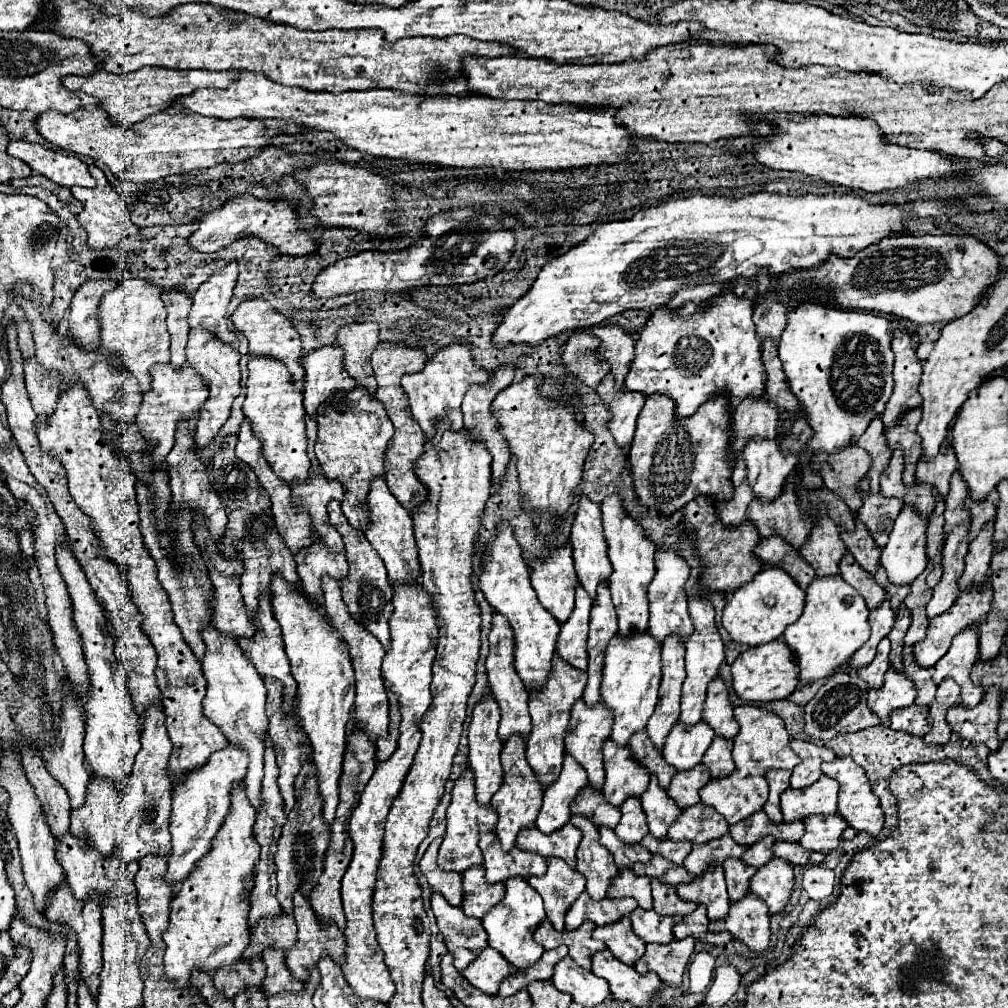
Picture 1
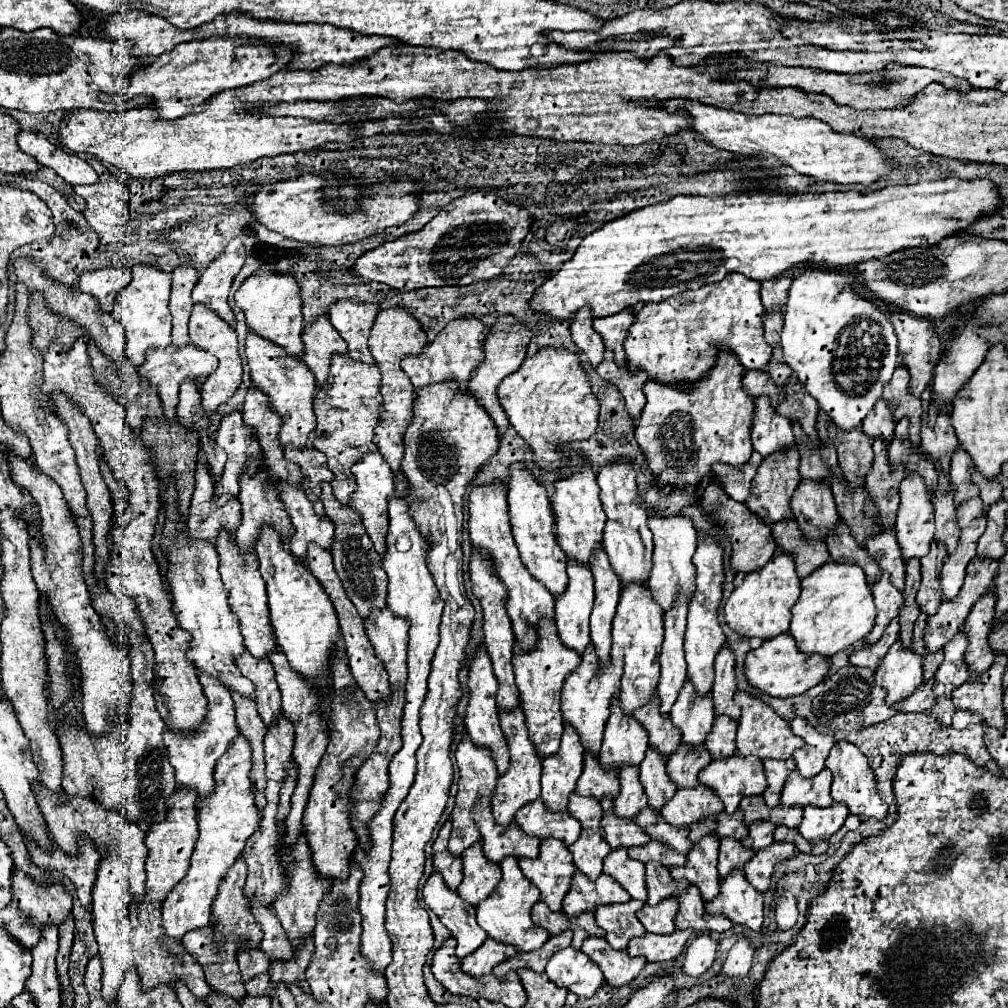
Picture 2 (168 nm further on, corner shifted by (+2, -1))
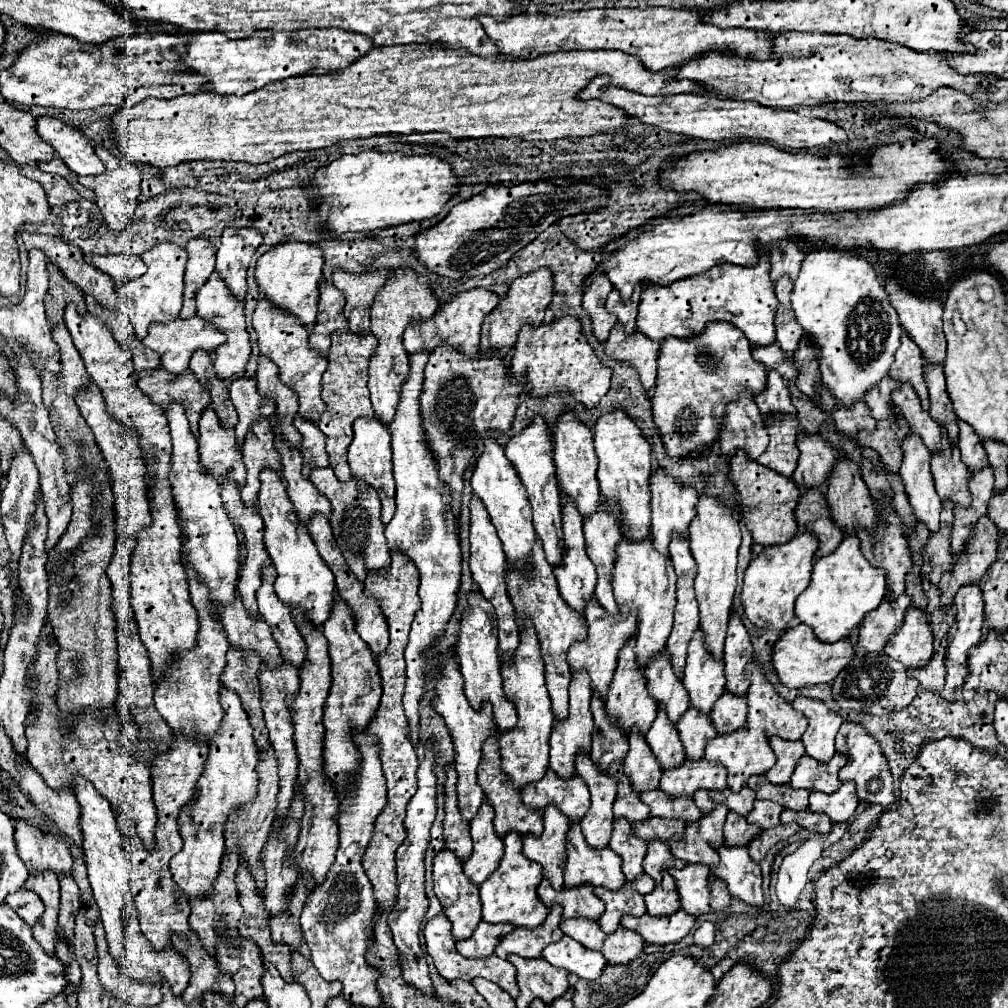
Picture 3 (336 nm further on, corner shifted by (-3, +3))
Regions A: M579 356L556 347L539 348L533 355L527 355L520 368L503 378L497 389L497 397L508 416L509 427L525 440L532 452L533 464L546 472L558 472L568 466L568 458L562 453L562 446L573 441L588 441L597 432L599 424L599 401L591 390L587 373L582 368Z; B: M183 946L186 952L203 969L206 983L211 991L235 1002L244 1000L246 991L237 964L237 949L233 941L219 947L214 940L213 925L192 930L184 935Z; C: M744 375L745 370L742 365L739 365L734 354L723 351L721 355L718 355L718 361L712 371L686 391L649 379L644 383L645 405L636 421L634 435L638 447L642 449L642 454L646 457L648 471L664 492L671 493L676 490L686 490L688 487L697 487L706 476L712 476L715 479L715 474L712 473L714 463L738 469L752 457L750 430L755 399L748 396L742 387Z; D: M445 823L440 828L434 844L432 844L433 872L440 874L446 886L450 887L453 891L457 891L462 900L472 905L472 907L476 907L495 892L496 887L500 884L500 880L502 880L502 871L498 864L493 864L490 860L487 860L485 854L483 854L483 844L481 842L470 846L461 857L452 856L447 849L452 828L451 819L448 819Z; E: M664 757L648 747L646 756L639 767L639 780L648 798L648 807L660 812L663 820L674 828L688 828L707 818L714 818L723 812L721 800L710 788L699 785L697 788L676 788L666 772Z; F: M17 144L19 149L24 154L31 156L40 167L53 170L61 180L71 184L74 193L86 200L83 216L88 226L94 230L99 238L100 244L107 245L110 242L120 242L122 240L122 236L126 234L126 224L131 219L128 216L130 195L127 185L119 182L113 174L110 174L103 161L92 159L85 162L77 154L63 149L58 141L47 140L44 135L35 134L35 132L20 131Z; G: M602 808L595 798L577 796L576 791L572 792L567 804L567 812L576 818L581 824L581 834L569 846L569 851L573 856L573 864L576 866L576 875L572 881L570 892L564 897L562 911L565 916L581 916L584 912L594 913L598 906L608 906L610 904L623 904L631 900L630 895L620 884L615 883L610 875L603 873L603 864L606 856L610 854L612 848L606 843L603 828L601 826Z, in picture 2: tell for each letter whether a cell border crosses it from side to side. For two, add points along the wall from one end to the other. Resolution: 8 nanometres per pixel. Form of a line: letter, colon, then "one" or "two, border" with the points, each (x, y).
A: one
B: one
C: one
D: two, border (461, 857), (462, 878), (456, 888), (457, 890)
E: two, border (678, 789), (664, 804), (660, 812)
F: two, border (89, 162), (98, 179), (94, 183), (75, 184), (72, 186)
G: two, border (577, 870), (581, 871), (591, 881), (603, 873)

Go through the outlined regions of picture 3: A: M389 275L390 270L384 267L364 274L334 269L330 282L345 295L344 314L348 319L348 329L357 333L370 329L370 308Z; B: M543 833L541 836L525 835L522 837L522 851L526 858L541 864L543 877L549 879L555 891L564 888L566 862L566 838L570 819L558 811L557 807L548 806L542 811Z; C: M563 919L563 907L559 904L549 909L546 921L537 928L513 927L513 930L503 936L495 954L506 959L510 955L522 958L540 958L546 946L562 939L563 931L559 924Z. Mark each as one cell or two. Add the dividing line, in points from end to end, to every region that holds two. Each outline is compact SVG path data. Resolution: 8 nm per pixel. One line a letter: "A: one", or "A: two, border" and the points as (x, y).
A: one
B: one
C: one

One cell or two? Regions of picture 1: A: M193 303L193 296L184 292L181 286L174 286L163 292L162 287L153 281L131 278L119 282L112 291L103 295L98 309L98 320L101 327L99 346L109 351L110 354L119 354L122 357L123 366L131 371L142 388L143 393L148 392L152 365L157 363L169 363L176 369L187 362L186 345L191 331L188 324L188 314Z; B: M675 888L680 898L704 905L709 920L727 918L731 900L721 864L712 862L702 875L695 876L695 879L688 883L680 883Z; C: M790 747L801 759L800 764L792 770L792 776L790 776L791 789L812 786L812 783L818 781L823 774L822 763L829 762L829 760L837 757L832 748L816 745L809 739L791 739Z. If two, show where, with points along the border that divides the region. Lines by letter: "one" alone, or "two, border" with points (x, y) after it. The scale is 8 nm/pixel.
A: two, border (163, 292), (160, 298), (166, 312), (165, 325), (170, 338), (169, 361)
B: one
C: one

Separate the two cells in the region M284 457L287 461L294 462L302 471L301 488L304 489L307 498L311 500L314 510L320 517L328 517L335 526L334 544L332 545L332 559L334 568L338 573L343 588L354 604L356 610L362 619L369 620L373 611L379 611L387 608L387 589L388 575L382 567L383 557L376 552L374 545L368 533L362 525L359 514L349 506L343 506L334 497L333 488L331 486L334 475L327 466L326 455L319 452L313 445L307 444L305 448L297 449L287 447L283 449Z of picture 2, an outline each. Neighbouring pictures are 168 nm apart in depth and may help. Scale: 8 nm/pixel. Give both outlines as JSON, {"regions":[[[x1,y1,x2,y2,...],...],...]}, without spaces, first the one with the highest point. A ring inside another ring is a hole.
{"regions":[[[307,444,305,448,297,449,287,447,283,449,284,457,287,461,294,462,302,471,301,488,304,489,307,498,311,500,314,510,320,517,325,517,326,511,320,500,321,484,324,482,331,483,334,475,327,466,326,455,319,452,313,445]],[[324,482,321,484,321,496,319,498,322,500,326,511,325,517,328,517,335,526,334,544,332,545,334,568,340,581,342,581,350,602,354,604,362,619,369,620,373,611,387,608,389,583,388,575,382,567,383,557,374,549,373,542,368,537,359,514,353,508,350,508,350,505,343,506,339,500,336,500,331,483]]]}

